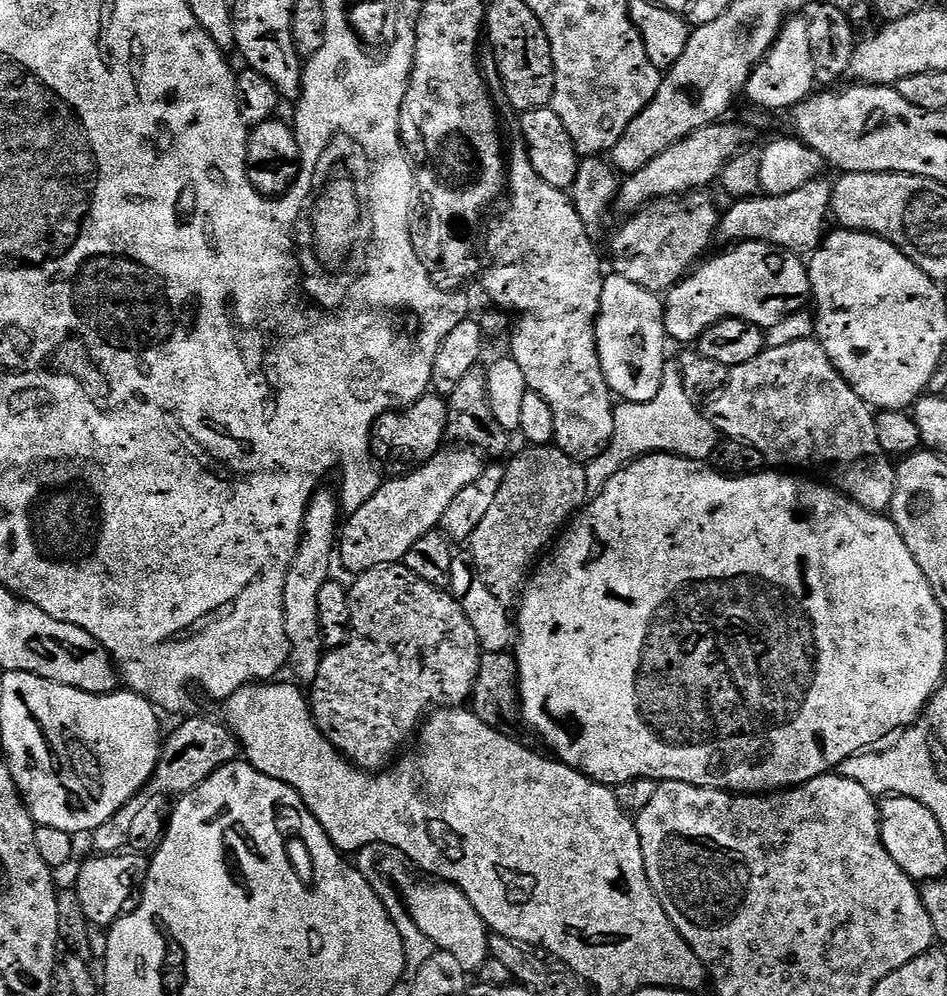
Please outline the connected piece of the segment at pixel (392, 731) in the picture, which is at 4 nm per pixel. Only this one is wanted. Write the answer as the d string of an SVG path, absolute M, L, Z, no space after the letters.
M403 562L399 564L383 564L377 568L371 568L359 573L353 580L356 581L350 584L348 588L352 635L349 636L343 646L331 649L325 655L316 675L316 681L310 686L310 707L312 709L312 716L316 719L318 730L347 760L352 761L357 768L383 770L389 767L393 757L415 737L422 721L433 709L437 706L460 706L471 697L472 687L478 678L478 666L480 665L482 655L482 647L480 648L482 636L481 633L474 630L468 613L462 610L462 606L452 596L451 591L430 586L430 582L422 582L422 578L418 578L418 574L414 574L414 570L410 570Z

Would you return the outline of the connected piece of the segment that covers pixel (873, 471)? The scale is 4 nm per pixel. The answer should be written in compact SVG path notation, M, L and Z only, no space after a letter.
M819 339L790 342L790 346L777 348L765 347L758 358L750 358L750 362L730 369L726 386L707 404L708 421L721 437L758 446L769 465L815 474L871 512L884 514L891 509L896 489L896 464L878 442L873 409L854 394Z

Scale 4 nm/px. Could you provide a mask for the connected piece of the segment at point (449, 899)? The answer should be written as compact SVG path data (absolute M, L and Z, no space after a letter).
M437 878L420 879L424 880L412 880L402 888L402 899L408 907L410 918L416 923L418 930L422 930L429 945L446 954L454 954L458 966L462 966L465 974L479 973L481 965L488 961L490 955L488 925L458 885Z

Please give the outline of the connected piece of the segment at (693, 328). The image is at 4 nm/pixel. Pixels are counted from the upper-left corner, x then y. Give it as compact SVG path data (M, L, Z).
M745 240L729 248L732 248L729 252L724 252L713 260L705 259L695 271L668 289L662 303L664 331L669 341L677 340L678 343L684 344L680 346L691 345L688 343L691 340L692 343L699 341L700 335L714 322L726 318L742 318L767 330L782 322L782 318L801 311L807 305L804 303L809 303L812 283L808 277L808 265L797 253L787 252L785 248L779 248L761 240Z

